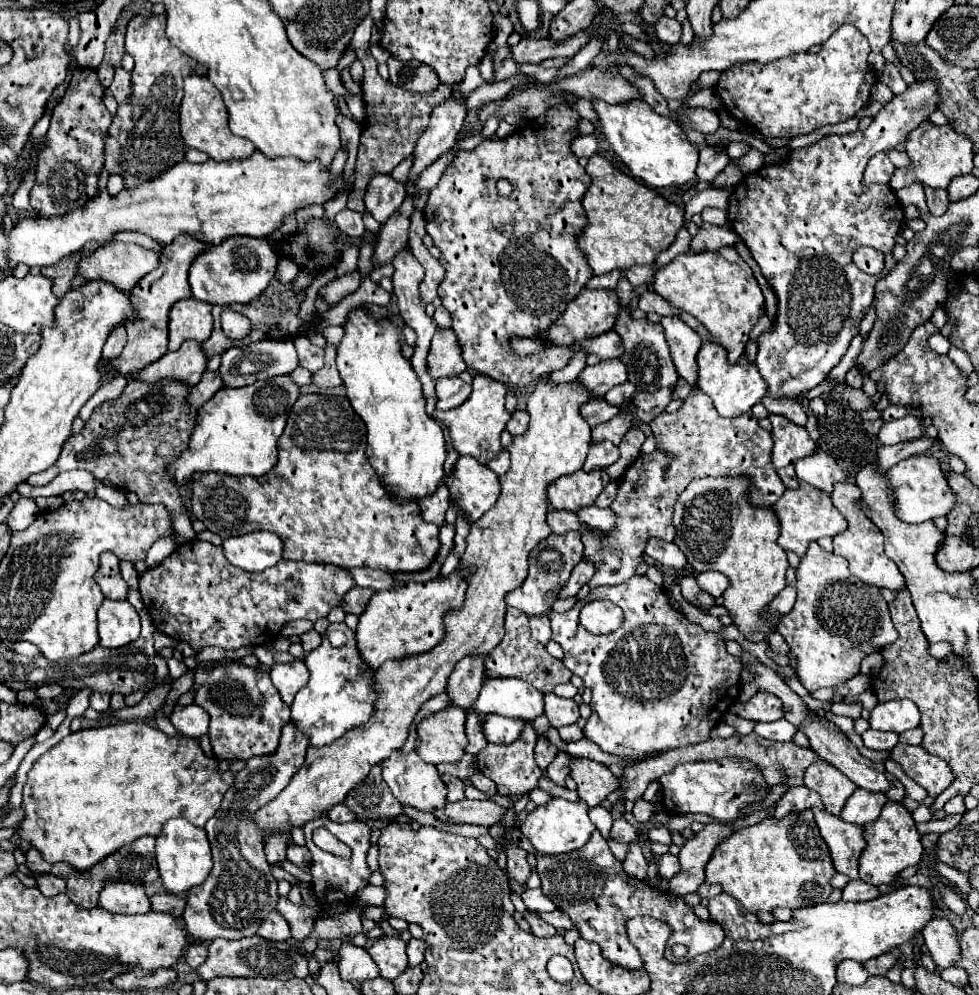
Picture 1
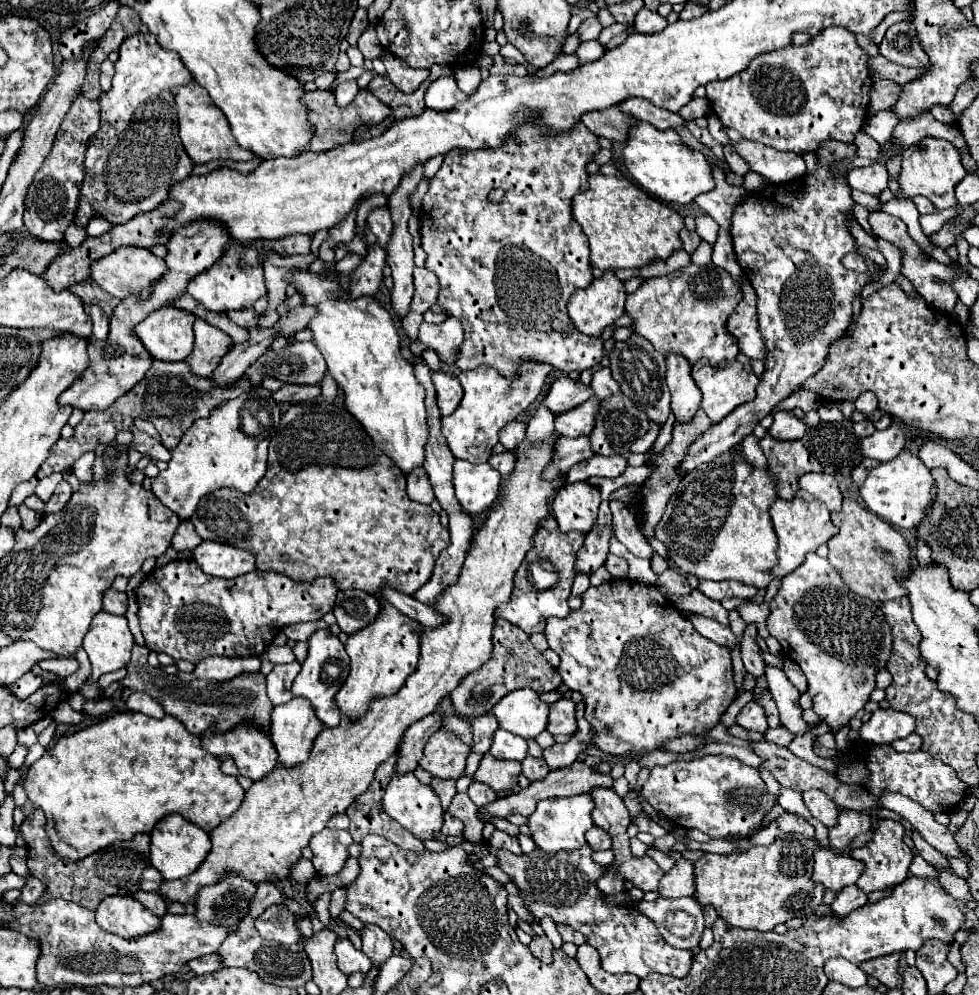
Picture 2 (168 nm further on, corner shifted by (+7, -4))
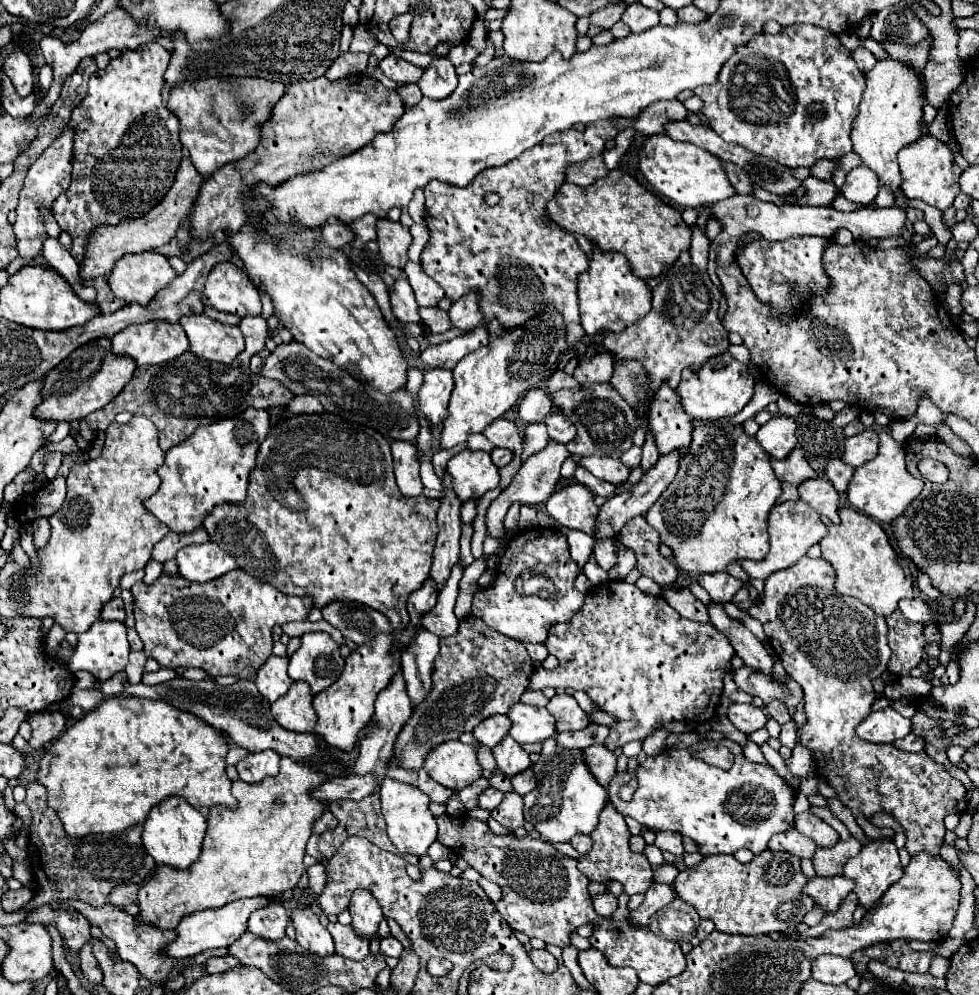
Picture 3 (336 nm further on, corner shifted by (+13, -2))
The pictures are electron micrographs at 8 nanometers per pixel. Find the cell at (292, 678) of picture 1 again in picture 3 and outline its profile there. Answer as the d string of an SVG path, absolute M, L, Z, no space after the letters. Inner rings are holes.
M270 656L256 674L256 686L268 702L276 702L284 696L284 692L292 686L288 676L288 656Z

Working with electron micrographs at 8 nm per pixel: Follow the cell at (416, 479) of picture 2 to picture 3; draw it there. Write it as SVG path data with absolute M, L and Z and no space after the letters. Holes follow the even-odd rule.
M394 442L392 456L394 456L394 472L400 492L404 496L420 496L424 486L418 474L420 466L414 456L414 446L410 442Z

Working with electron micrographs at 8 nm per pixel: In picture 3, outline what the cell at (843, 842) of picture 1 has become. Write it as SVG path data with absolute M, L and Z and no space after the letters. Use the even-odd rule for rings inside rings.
M812 876L806 886L804 892L810 894L814 898L816 904L820 904L824 908L824 912L832 912L834 908L838 908L840 900L854 888L854 880L846 878L846 876L832 876L832 878L822 878L822 876Z

